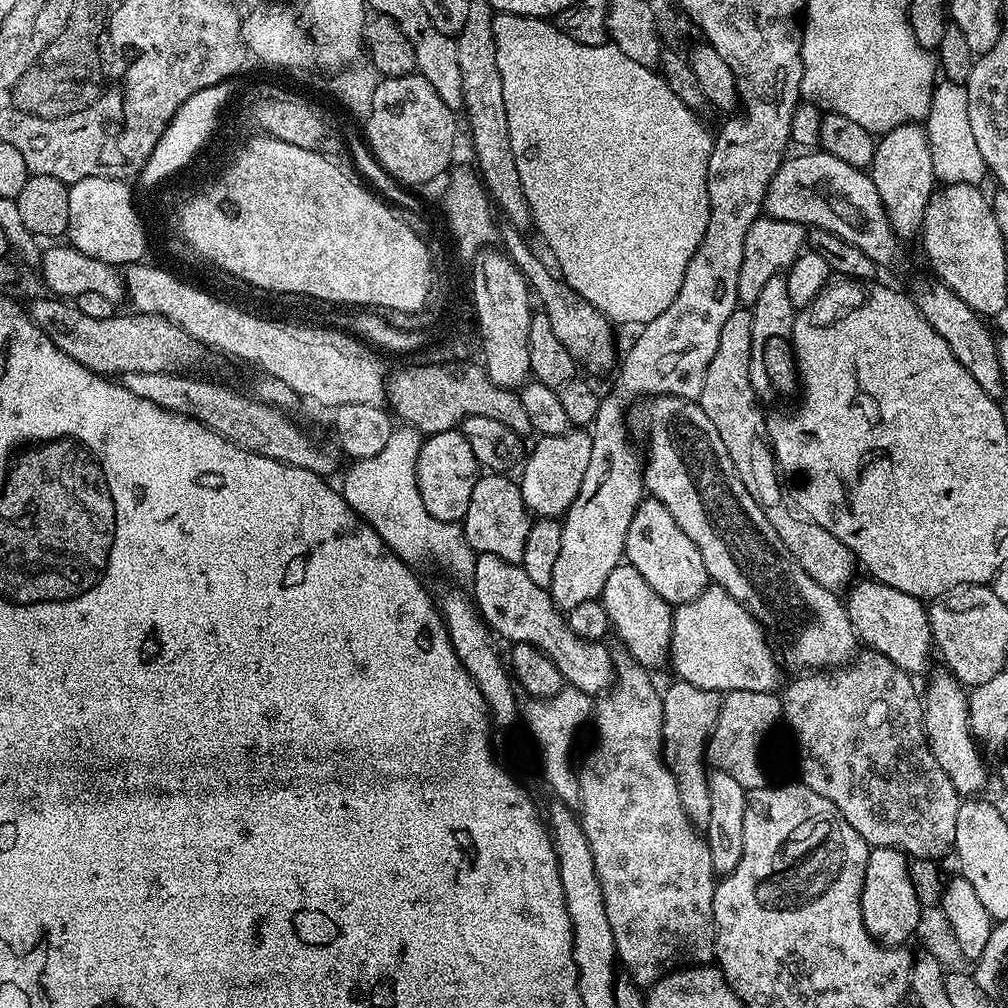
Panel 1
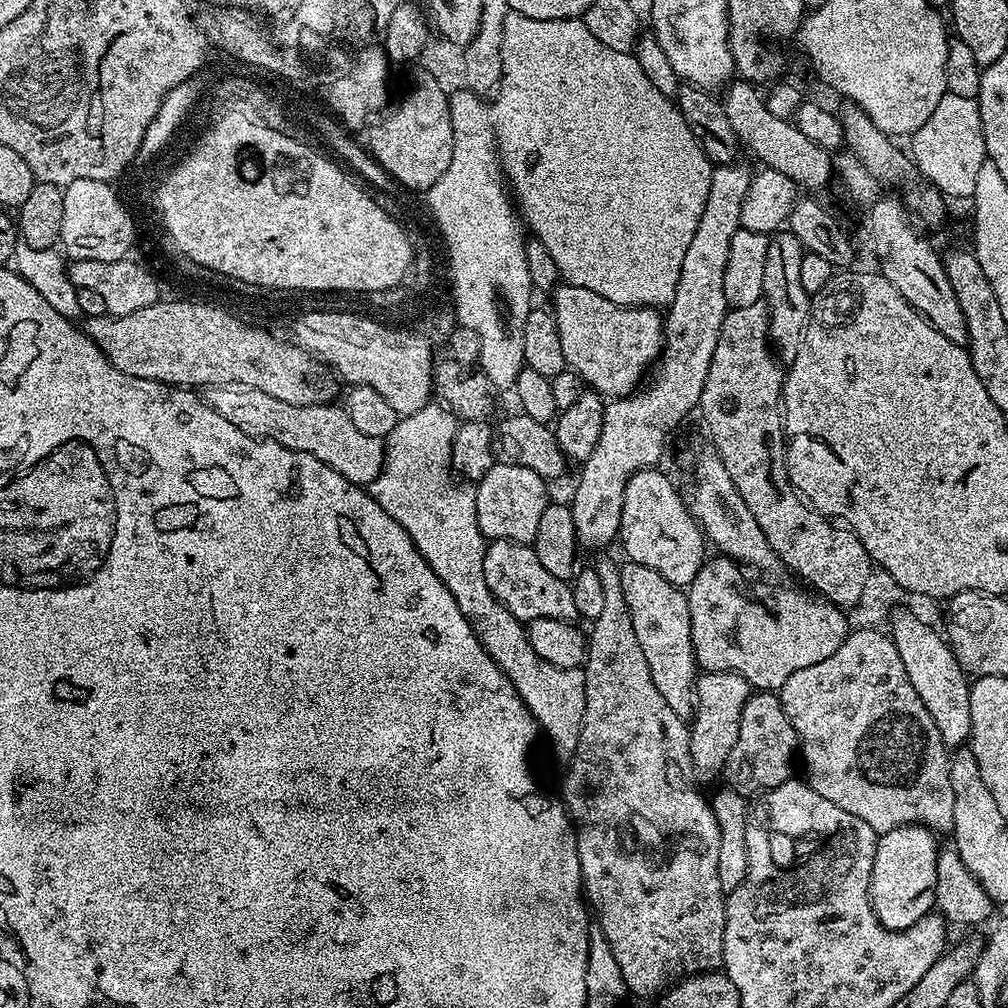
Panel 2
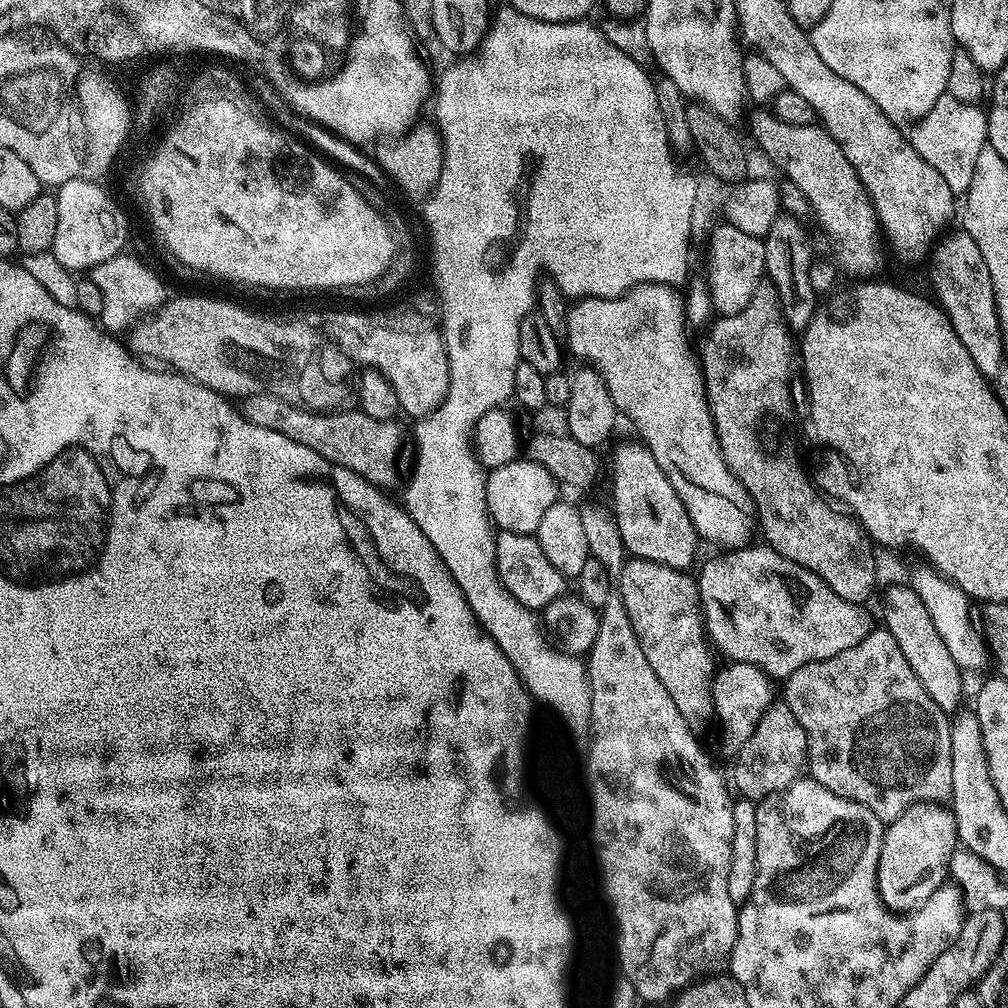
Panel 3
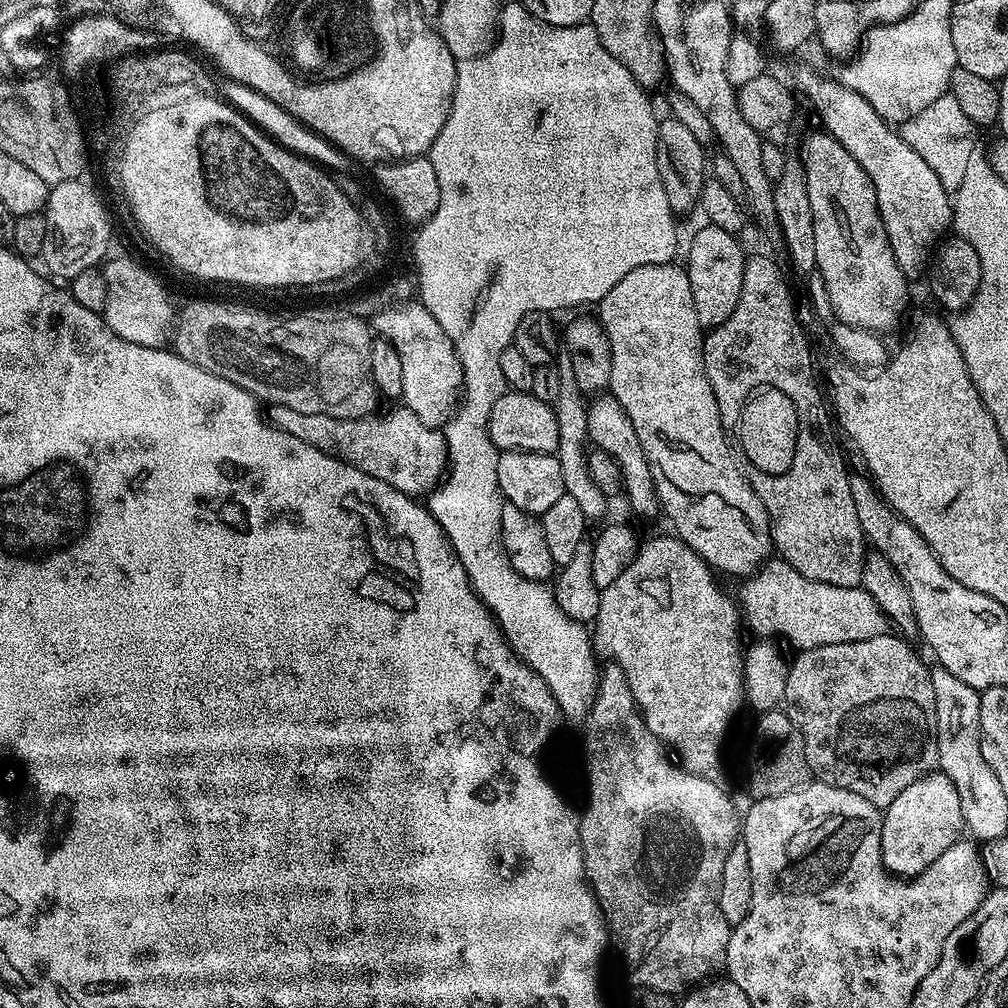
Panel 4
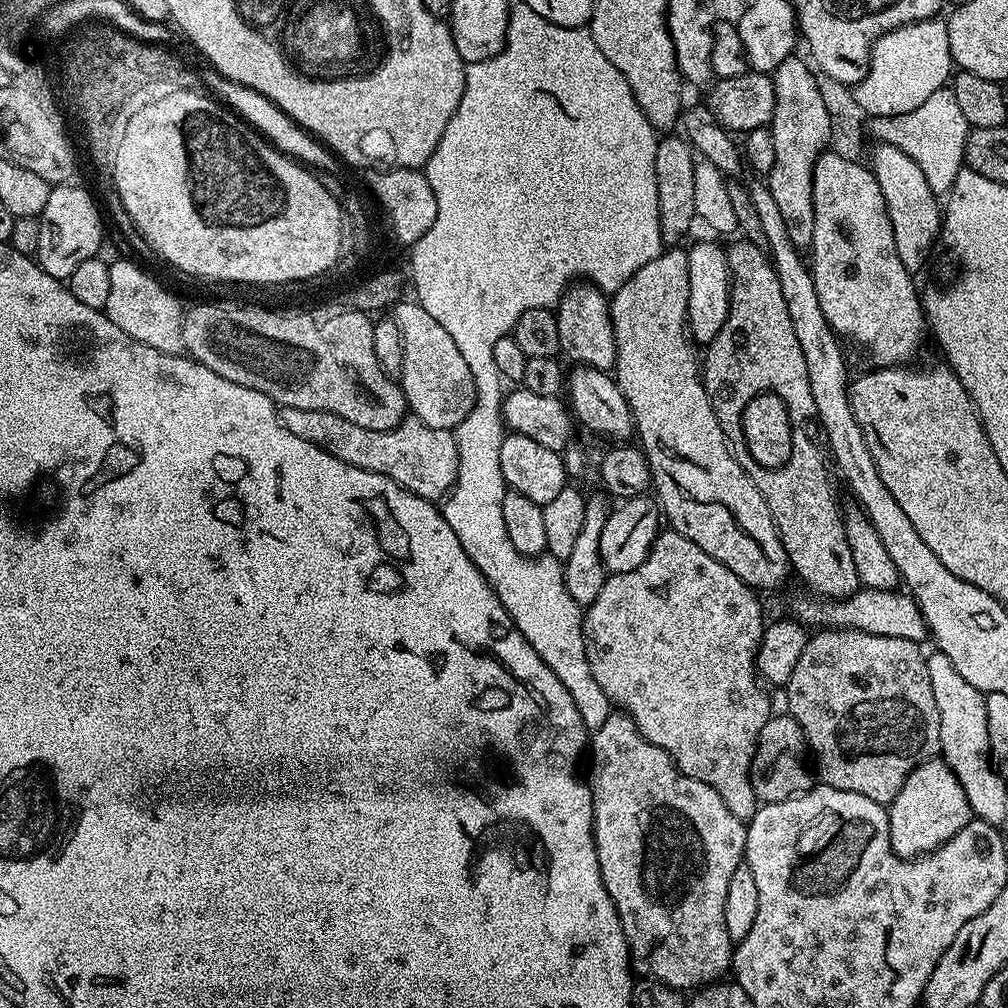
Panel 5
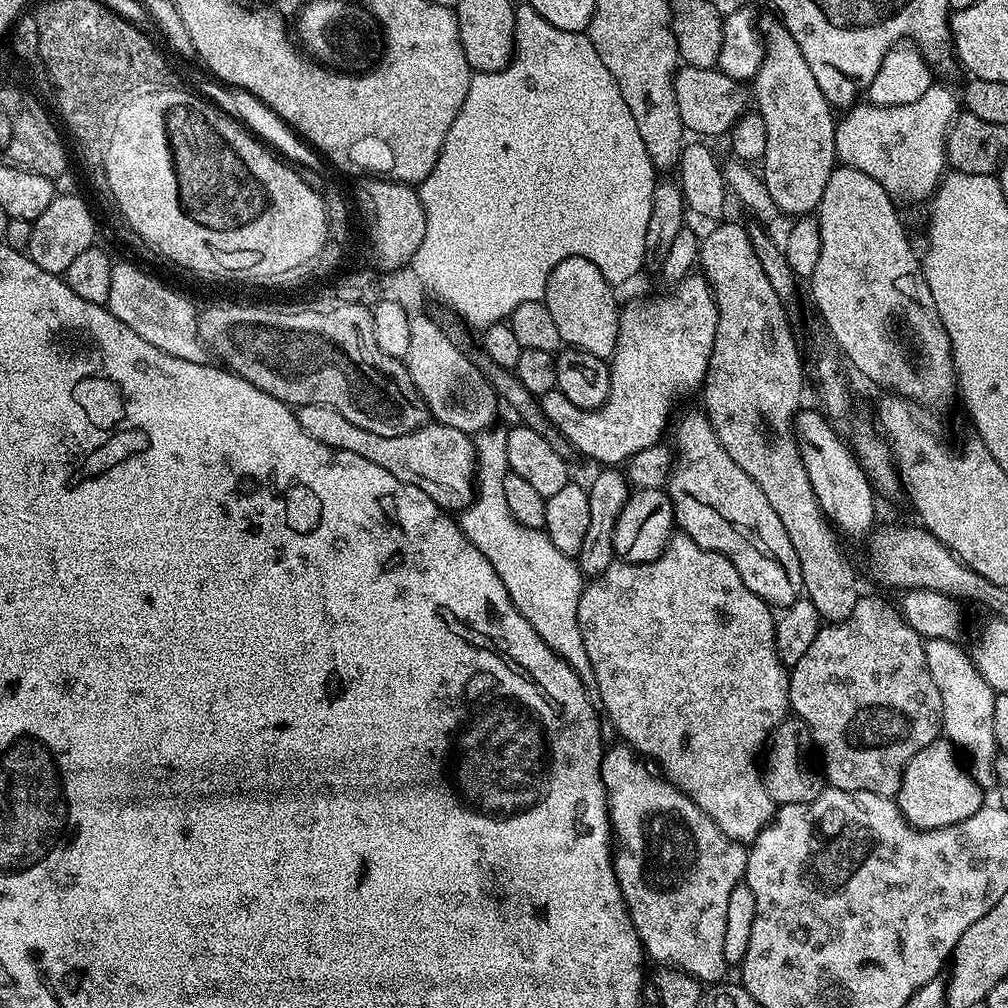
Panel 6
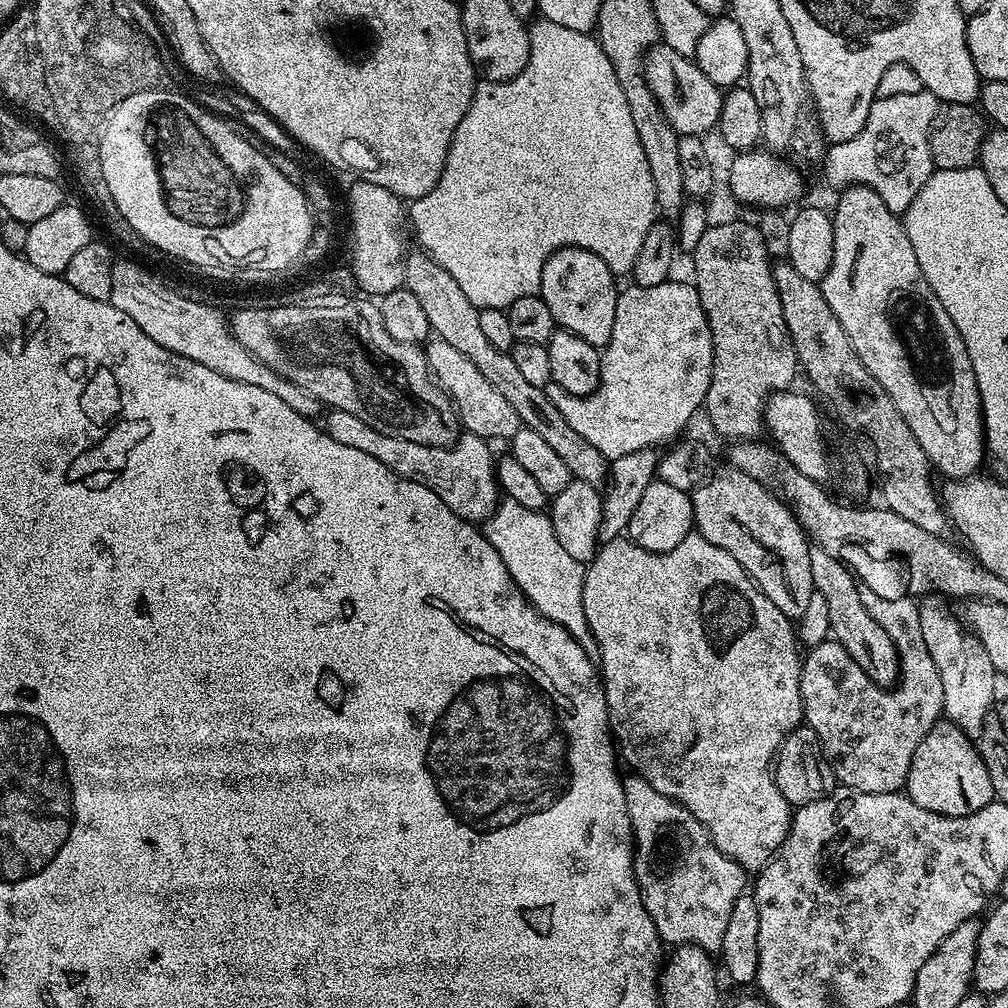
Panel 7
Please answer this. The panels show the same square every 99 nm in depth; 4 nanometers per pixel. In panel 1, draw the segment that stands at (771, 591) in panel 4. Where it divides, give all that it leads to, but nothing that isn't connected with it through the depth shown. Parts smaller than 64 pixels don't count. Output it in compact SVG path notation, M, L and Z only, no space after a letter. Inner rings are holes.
M709 586L704 589L702 594L698 594L698 598L679 605L673 611L670 668L672 664L673 670L676 671L674 674L676 680L684 680L702 690L721 694L738 690L776 692L781 687L782 668L774 655L773 645L771 648L767 639L769 640L769 637L760 621L743 604L738 603L725 588Z

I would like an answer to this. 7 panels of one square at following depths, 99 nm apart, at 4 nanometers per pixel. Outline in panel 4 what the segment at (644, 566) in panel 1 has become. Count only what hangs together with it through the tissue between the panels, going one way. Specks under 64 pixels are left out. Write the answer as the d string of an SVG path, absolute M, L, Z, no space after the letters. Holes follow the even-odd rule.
M611 395L599 397L598 404L588 409L588 438L595 447L601 448L620 467L620 483L623 495L628 495L628 504L640 516L652 516L661 511L660 499L654 486L654 478L650 474L650 462L646 462L646 454L642 450L642 442L638 442L638 434L626 418L626 410L613 400Z

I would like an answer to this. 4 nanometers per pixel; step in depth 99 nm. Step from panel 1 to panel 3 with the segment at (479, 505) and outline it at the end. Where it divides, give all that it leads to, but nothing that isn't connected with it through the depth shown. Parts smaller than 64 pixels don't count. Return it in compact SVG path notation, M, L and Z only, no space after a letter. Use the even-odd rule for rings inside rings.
M527 458L506 462L506 466L493 468L486 476L488 515L493 525L502 532L535 533L538 522L542 522L546 510L556 504L561 492L561 485L556 483L550 470Z

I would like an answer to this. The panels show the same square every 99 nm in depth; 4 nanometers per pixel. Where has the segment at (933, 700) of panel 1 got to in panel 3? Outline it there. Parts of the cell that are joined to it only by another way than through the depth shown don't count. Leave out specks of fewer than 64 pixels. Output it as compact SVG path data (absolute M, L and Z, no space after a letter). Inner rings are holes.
M904 584L887 585L884 592L884 620L883 627L894 634L894 642L898 642L898 650L902 650L906 662L910 662L910 670L918 674L918 682L922 682L922 690L938 702L943 712L955 713L961 707L960 695L964 692L965 673L954 662L953 657L946 650L942 637L934 628L934 623L926 612L926 607L909 586Z

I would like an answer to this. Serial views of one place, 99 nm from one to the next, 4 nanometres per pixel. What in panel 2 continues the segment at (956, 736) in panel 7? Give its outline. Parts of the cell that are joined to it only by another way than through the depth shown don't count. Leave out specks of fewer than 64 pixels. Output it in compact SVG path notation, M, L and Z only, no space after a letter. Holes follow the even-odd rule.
M907 824L879 833L868 893L878 922L882 922L882 926L886 926L891 932L906 930L933 911L936 903L936 840L937 833L922 824Z

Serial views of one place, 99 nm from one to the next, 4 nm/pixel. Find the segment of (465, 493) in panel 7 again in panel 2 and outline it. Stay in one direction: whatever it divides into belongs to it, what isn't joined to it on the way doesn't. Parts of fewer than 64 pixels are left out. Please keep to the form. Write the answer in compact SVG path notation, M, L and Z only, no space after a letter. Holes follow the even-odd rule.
M241 384L211 385L207 389L206 399L211 408L218 410L226 422L234 422L238 430L259 440L273 440L295 452L310 454L355 484L371 486L374 478L378 478L384 469L385 441L379 436L362 434L362 430L350 422L347 408L339 403L290 406L290 402L282 402L263 390Z

